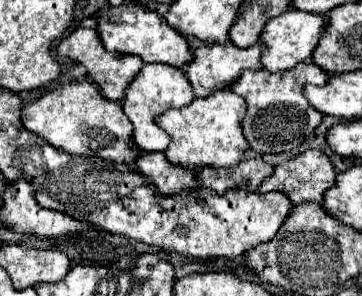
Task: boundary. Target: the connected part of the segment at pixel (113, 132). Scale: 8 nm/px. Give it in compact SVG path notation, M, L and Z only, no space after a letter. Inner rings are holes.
M91 82L61 84L57 90L51 90L35 102L25 104L25 108L21 110L21 122L29 132L41 136L57 150L69 154L99 156L103 160L129 166L133 166L133 158L139 156L137 150L129 146L129 134L133 134L133 124L129 122L129 118L125 118L121 104L101 98Z

